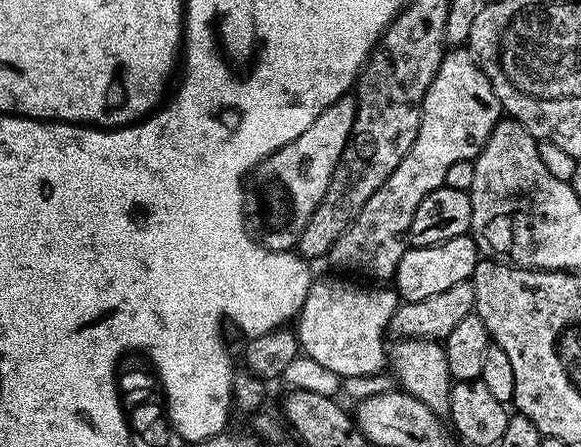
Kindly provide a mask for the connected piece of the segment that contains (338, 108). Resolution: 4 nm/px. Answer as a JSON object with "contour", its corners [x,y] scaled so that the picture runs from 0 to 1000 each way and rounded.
{"contour":[[[608,215],[587,217],[542,266],[530,293],[456,351],[437,380],[437,423],[451,456],[451,488],[444,494],[451,510],[448,539],[458,555],[499,562],[511,550],[551,445],[558,445],[558,427],[565,427],[571,383],[602,309],[614,237],[616,228]]]}

